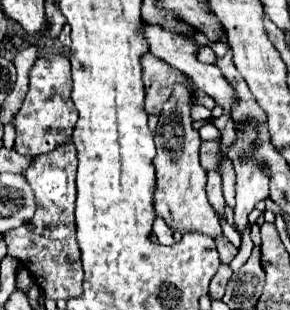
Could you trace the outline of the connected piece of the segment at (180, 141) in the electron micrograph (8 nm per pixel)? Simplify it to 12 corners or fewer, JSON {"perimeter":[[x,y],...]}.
{"perimeter":[[192,92],[154,130],[154,212],[172,232],[222,236],[206,200]]}

